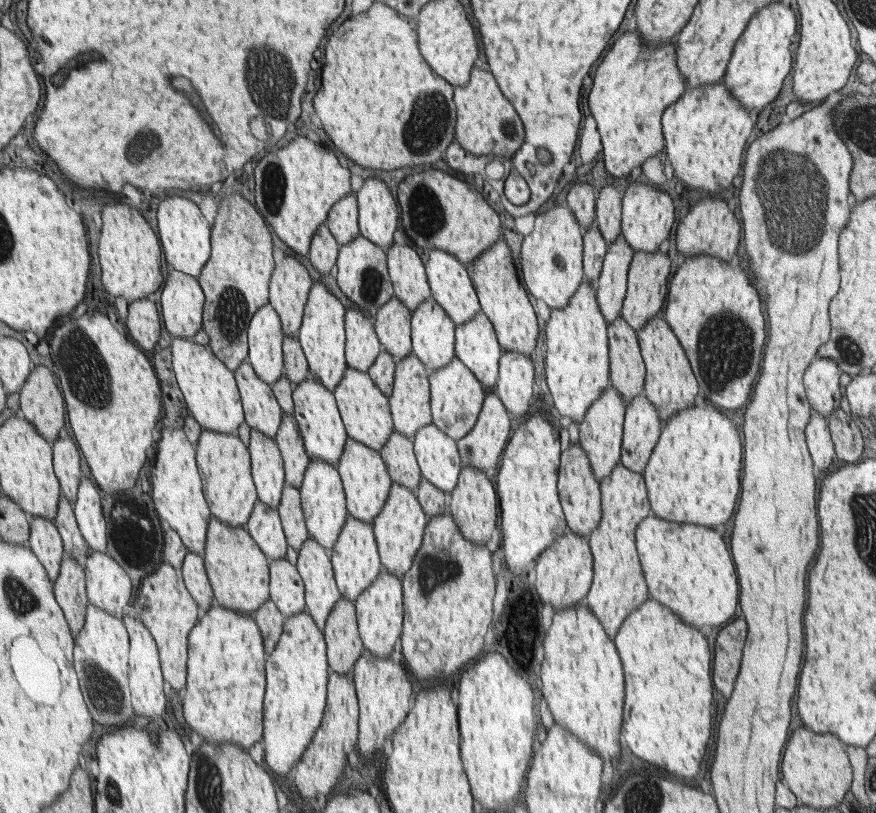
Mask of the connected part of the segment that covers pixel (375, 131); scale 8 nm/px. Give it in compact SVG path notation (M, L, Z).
M376 2L372 8L366 12L359 13L348 18L342 28L338 28L324 50L324 68L322 68L322 86L314 98L314 108L316 114L322 120L322 126L325 132L329 134L330 140L336 145L337 150L341 152L344 158L348 157L353 163L364 168L372 170L398 170L398 168L418 168L418 166L428 166L438 160L442 160L446 155L447 148L451 146L454 140L454 124L456 124L456 106L452 102L452 90L455 88L442 76L431 68L431 65L424 60L422 53L419 51L418 24L415 17L408 17L396 12L387 4Z

